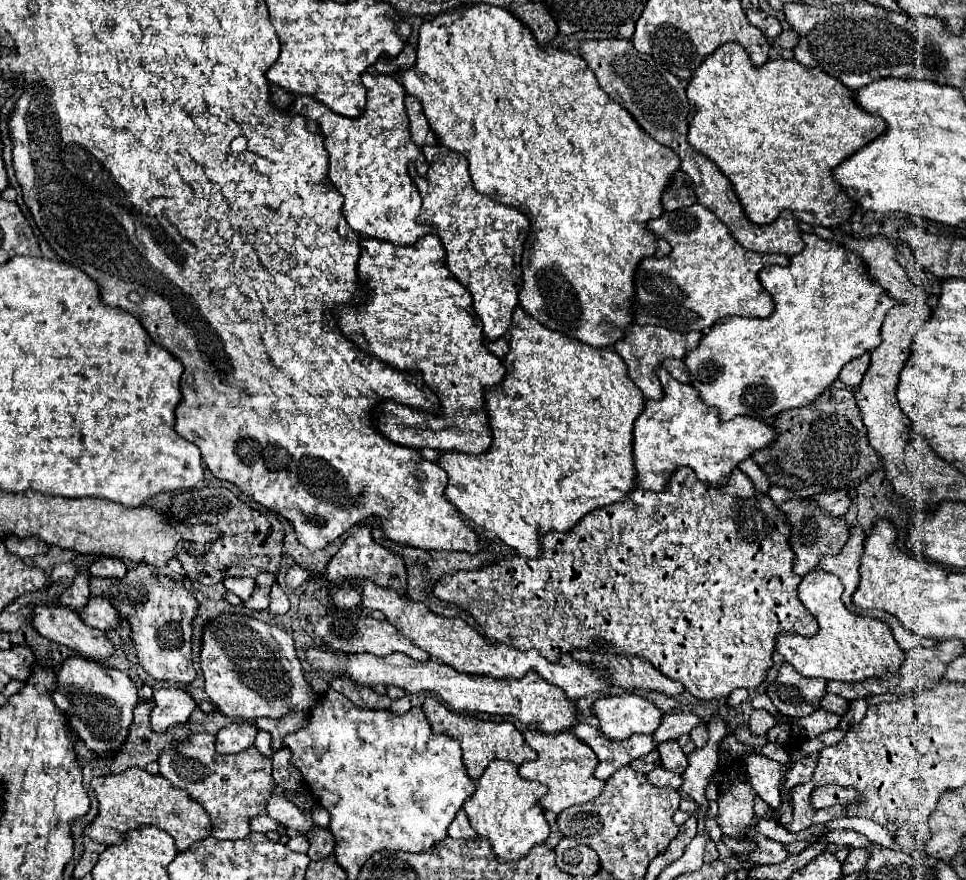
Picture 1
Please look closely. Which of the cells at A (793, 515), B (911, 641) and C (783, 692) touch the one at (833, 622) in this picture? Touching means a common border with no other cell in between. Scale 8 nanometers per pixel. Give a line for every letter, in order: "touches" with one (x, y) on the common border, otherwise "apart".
A: touches (809, 571)
B: touches (894, 637)
C: touches (802, 674)

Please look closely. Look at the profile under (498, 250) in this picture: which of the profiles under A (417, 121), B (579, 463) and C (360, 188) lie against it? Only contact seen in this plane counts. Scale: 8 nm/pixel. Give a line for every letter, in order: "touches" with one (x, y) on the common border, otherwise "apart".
A: touches (429, 145)
B: touches (511, 318)
C: touches (420, 200)

